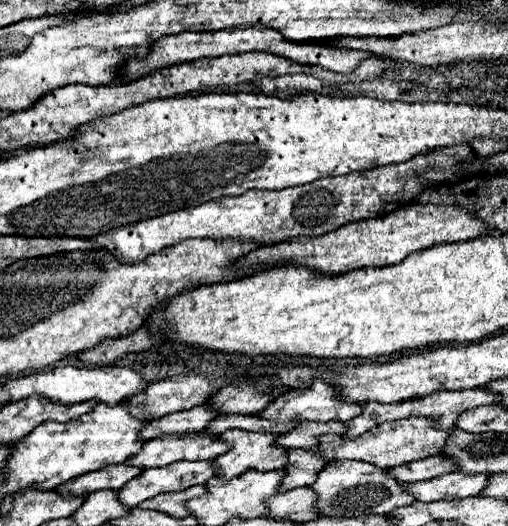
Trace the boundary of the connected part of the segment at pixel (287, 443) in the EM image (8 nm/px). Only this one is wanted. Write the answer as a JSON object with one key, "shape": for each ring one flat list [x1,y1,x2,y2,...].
{"shape":[[338,420,332,422,302,422,286,434,276,438,276,446,290,450,290,448,312,448,316,446,316,438,322,434,344,434,344,424]]}

